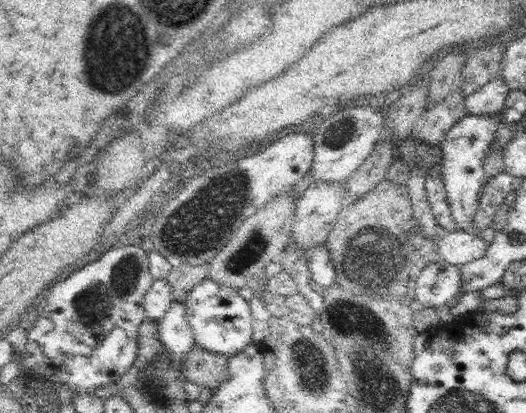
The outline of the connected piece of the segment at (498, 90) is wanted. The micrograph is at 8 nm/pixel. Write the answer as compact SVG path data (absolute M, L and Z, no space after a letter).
M495 76L481 88L477 88L473 94L466 96L466 114L493 116L502 113L509 93L510 88L504 83L502 76Z

